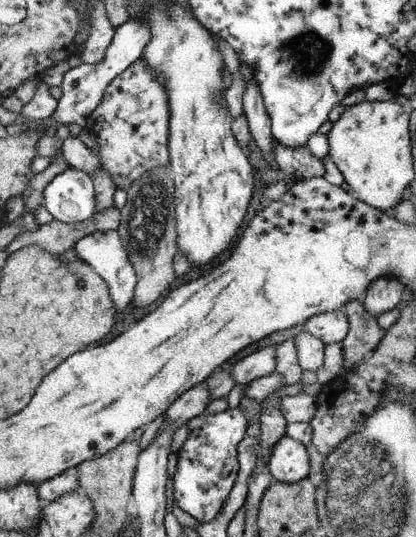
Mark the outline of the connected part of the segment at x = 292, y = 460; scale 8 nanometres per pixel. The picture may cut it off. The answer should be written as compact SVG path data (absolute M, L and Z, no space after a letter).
M285 435L275 446L269 456L268 470L278 482L295 483L309 475L309 456L301 442Z

